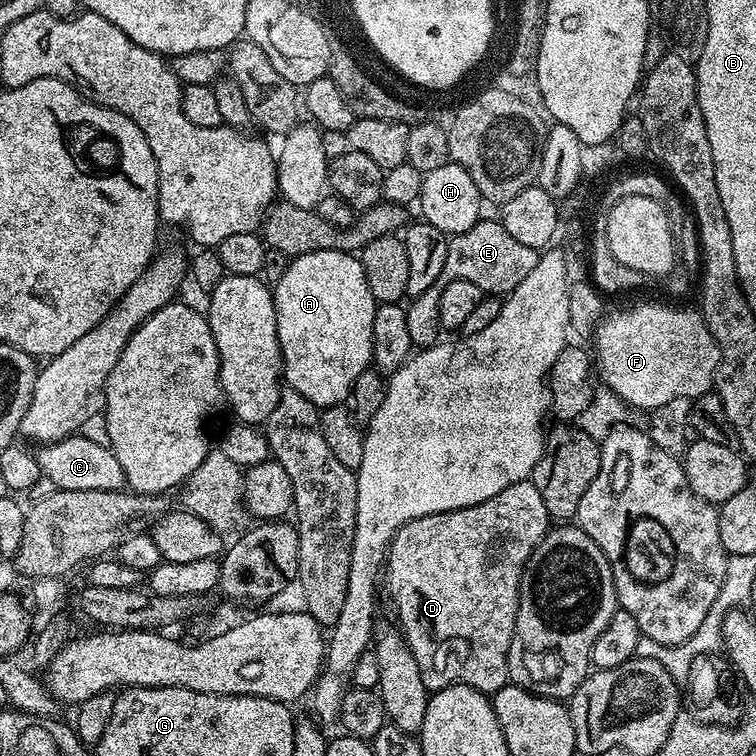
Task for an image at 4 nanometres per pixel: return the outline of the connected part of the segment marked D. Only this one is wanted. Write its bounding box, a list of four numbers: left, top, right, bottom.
[382,479,550,694]

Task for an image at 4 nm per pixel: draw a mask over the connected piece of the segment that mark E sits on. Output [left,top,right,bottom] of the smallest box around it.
[407,218,537,349]

